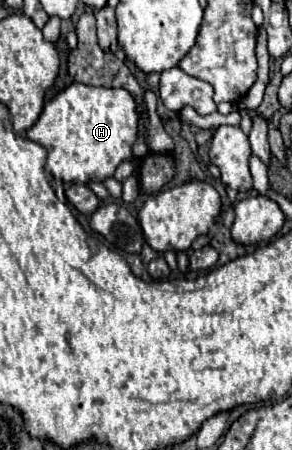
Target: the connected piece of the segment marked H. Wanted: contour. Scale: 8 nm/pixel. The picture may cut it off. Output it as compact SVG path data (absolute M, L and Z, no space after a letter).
M73 83L55 99L45 103L39 119L27 137L43 145L53 157L47 157L47 171L61 181L105 181L125 159L133 159L131 145L137 135L135 101L125 89L105 89Z

